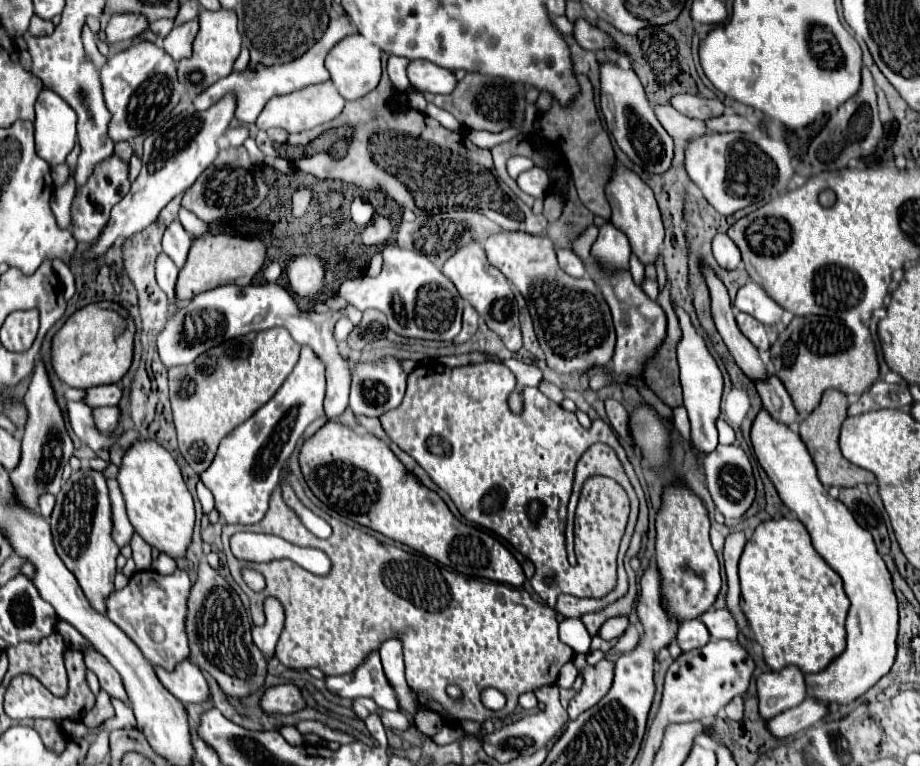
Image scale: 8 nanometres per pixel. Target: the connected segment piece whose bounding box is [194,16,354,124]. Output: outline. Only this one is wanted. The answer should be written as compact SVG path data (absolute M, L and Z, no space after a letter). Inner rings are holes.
M342 16L338 20L332 20L330 26L328 26L328 42L318 42L310 52L306 52L306 56L298 58L298 60L292 60L290 64L278 64L278 66L270 66L270 68L258 68L258 72L232 72L230 76L226 78L220 78L216 84L212 84L206 92L202 92L196 100L194 100L194 106L196 110L208 110L212 104L216 104L216 100L220 100L226 92L234 90L238 94L238 106L236 106L236 118L242 122L242 124L250 124L250 122L256 122L258 114L262 112L264 104L272 98L272 96L278 96L278 94L288 94L288 92L294 92L298 88L304 88L304 86L310 86L310 84L320 84L320 82L326 82L328 80L328 72L324 68L324 58L326 54L330 52L330 48L342 40L344 36L352 34L354 32L354 26L350 24L348 16Z

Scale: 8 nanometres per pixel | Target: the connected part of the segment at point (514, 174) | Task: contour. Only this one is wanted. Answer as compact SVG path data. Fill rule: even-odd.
M514 156L508 160L508 174L510 178L518 178L520 172L524 170L530 170L534 166L534 162L530 158L524 158L524 156Z

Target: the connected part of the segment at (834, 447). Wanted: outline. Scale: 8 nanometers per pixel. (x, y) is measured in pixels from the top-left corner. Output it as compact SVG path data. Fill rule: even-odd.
M826 390L818 408L804 420L800 422L798 426L798 432L800 432L800 438L806 442L806 448L816 464L816 470L818 470L818 480L830 488L830 486L856 486L860 482L864 484L870 484L874 482L874 474L868 472L868 470L862 470L854 464L850 464L840 448L838 448L838 434L840 434L840 424L844 422L846 418L846 408L848 408L848 402L846 402L846 396L838 390Z

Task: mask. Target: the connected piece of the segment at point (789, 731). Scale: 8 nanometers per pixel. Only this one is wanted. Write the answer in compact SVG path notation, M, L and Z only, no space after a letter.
M806 698L796 708L786 710L786 712L774 716L766 726L768 726L768 730L770 730L770 734L774 738L784 740L784 738L790 738L790 736L810 728L812 724L822 720L826 712L828 712L828 708L824 704L818 704L816 700Z

